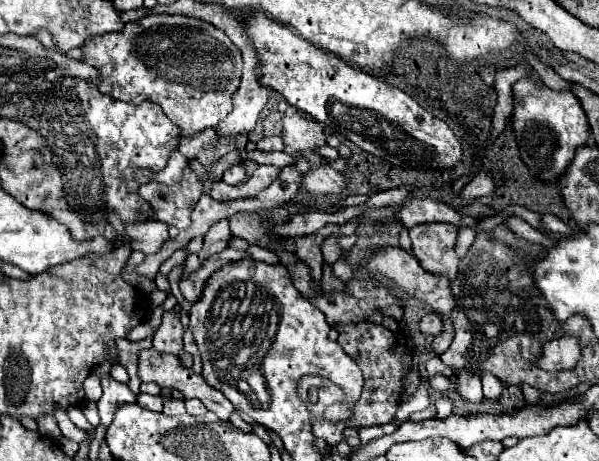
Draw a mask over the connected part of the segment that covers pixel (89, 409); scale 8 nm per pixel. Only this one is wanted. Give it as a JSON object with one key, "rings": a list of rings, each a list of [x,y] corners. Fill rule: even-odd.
{"rings":[[[85,401],[85,403],[83,403],[83,413],[85,413],[87,421],[91,423],[91,427],[93,427],[93,429],[97,429],[97,425],[99,425],[99,415],[97,415],[97,405],[95,405],[93,401]]]}

